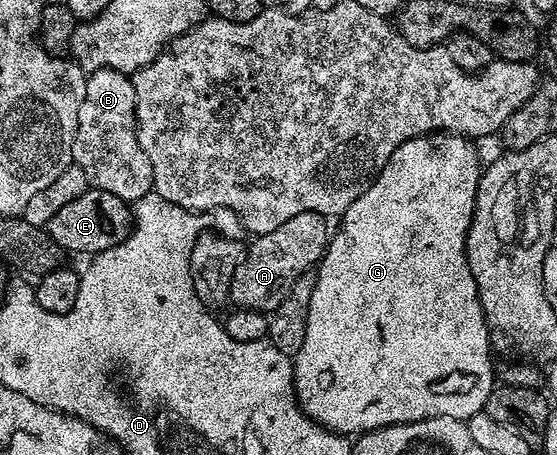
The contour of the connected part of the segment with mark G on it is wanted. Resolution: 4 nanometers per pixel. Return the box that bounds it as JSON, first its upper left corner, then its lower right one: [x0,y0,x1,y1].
[295,134,497,438]

